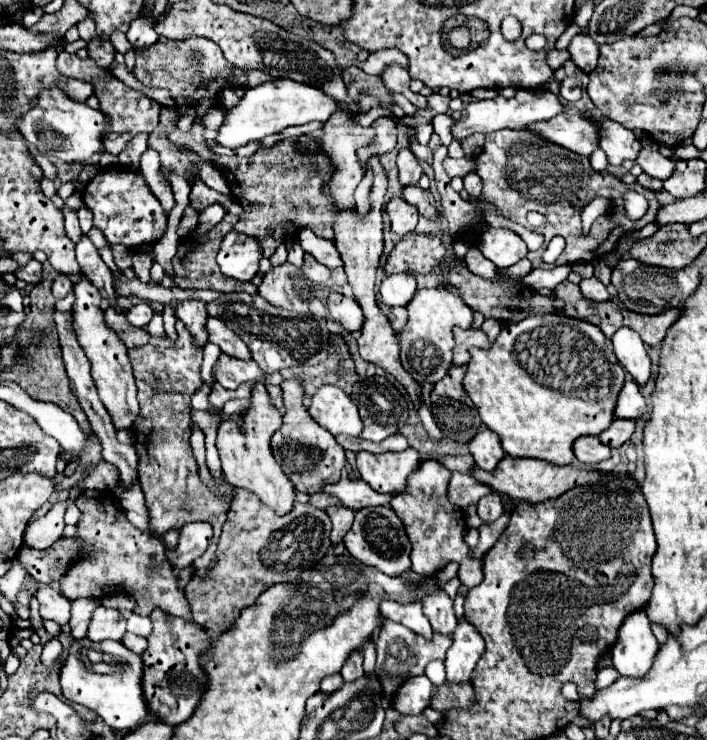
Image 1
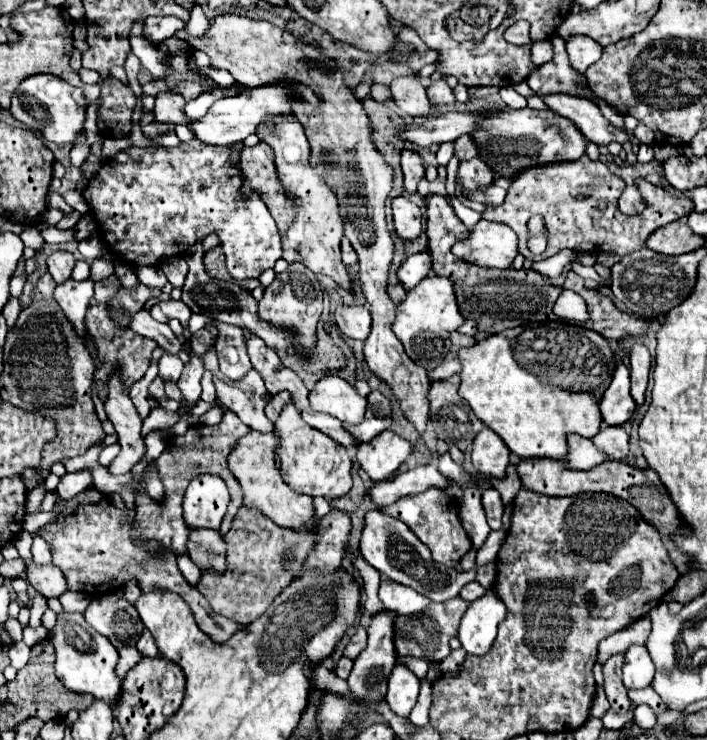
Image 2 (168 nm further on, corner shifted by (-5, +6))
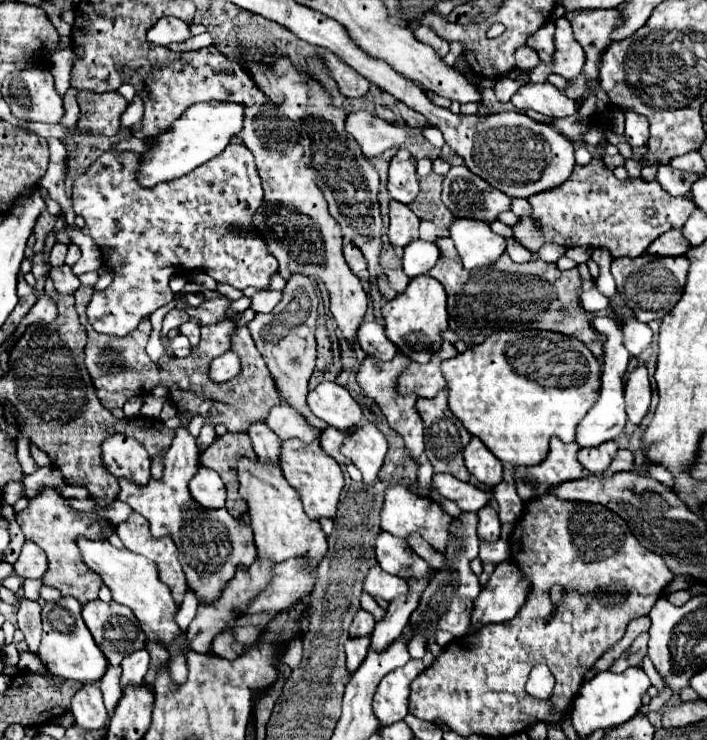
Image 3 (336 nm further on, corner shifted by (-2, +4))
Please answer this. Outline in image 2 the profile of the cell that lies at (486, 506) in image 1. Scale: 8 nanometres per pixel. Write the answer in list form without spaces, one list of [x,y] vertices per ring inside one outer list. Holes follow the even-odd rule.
[[[486,489],[482,493],[482,505],[484,505],[484,511],[486,511],[488,525],[492,529],[500,529],[502,527],[502,513],[504,513],[504,505],[502,505],[500,493],[496,489]]]

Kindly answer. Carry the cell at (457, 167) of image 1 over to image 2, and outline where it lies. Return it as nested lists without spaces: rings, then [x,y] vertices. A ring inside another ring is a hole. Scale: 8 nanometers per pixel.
[[[474,157],[470,161],[460,161],[458,181],[460,181],[460,187],[466,189],[462,193],[480,191],[482,187],[490,187],[494,183],[494,179],[496,179],[496,175],[480,157]]]

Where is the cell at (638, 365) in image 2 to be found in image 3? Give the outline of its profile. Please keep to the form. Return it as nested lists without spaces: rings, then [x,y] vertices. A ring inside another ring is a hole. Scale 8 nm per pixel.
[[[637,365],[629,377],[627,377],[627,385],[625,385],[625,403],[627,403],[627,415],[629,421],[639,425],[641,419],[647,413],[651,401],[651,385],[649,385],[649,377],[647,377],[647,367]]]

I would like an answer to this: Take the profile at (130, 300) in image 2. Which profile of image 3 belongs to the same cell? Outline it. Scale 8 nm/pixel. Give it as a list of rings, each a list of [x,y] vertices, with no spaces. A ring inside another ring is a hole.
[[[227,145],[221,155],[199,165],[191,173],[159,183],[153,189],[139,185],[139,163],[143,155],[137,151],[105,151],[73,185],[75,215],[85,219],[83,231],[97,243],[105,265],[113,273],[113,283],[97,291],[87,307],[89,323],[97,333],[125,337],[149,317],[155,309],[173,301],[169,279],[203,269],[219,283],[229,283],[239,291],[247,287],[267,287],[269,277],[277,271],[277,261],[267,249],[267,241],[253,231],[255,211],[263,203],[263,187],[255,167],[253,153],[245,145]]]

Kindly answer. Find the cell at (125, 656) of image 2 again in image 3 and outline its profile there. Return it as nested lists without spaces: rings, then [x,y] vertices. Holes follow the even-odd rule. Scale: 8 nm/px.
[[[111,665],[107,669],[107,673],[103,675],[101,683],[99,683],[103,699],[105,699],[105,707],[107,707],[109,713],[111,713],[111,707],[115,707],[115,703],[119,701],[119,695],[121,695],[119,679],[121,679],[121,665],[115,665],[115,667]]]

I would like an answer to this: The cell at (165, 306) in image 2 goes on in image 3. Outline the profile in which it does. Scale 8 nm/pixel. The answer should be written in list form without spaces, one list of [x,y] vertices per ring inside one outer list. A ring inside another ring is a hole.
[[[171,309],[163,319],[163,333],[171,331],[171,329],[177,329],[185,321],[189,321],[189,315],[183,309]]]

